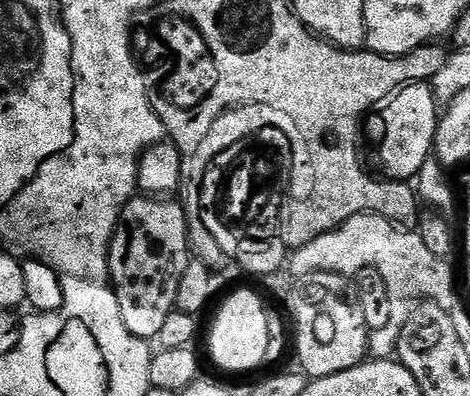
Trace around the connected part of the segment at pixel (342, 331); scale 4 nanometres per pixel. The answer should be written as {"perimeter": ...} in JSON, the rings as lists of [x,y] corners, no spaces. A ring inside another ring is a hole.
{"perimeter":[[[291,280],[286,293],[286,313],[294,324],[294,353],[301,372],[310,379],[348,371],[361,365],[368,353],[368,330],[361,316],[318,281],[321,280]]]}

